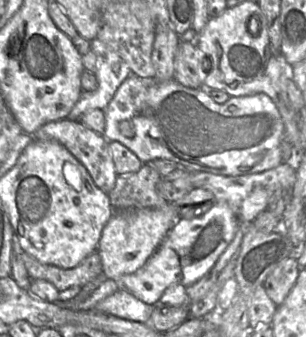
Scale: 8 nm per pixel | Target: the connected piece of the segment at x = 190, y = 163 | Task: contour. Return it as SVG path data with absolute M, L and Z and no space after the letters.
M95 38L90 48L96 55L97 89L81 92L81 95L67 116L70 121L79 121L88 110L101 109L105 113L103 136L110 142L116 141L132 151L143 164L156 159L170 160L179 168L188 171L208 172L223 176L257 174L275 168L283 163L281 142L285 137L284 123L272 99L257 93L251 96L230 97L225 103L216 103L206 89L192 89L181 85L175 79L158 81L155 78L141 78L131 74L122 57L110 46Z

